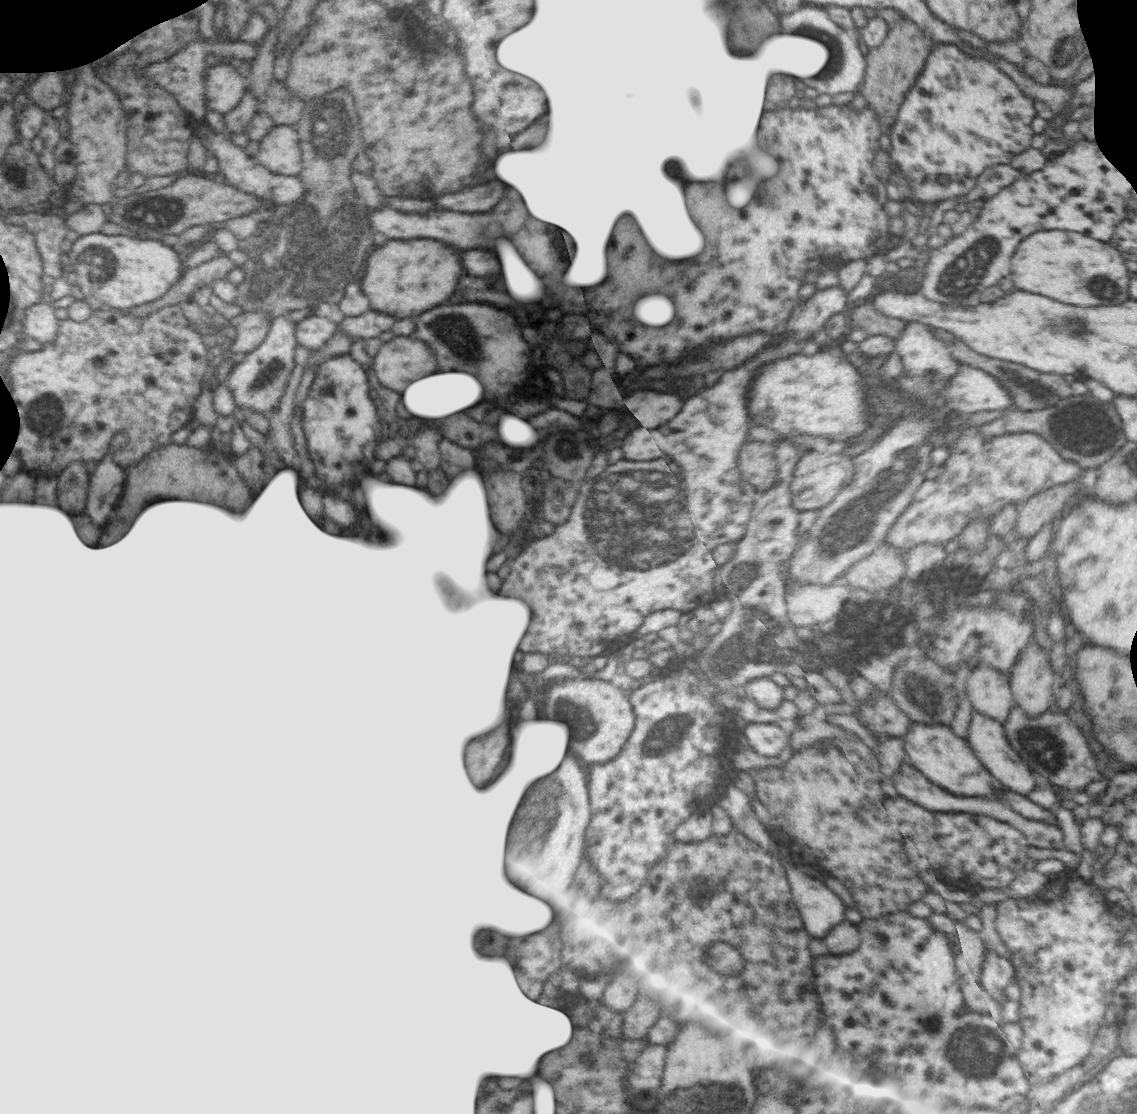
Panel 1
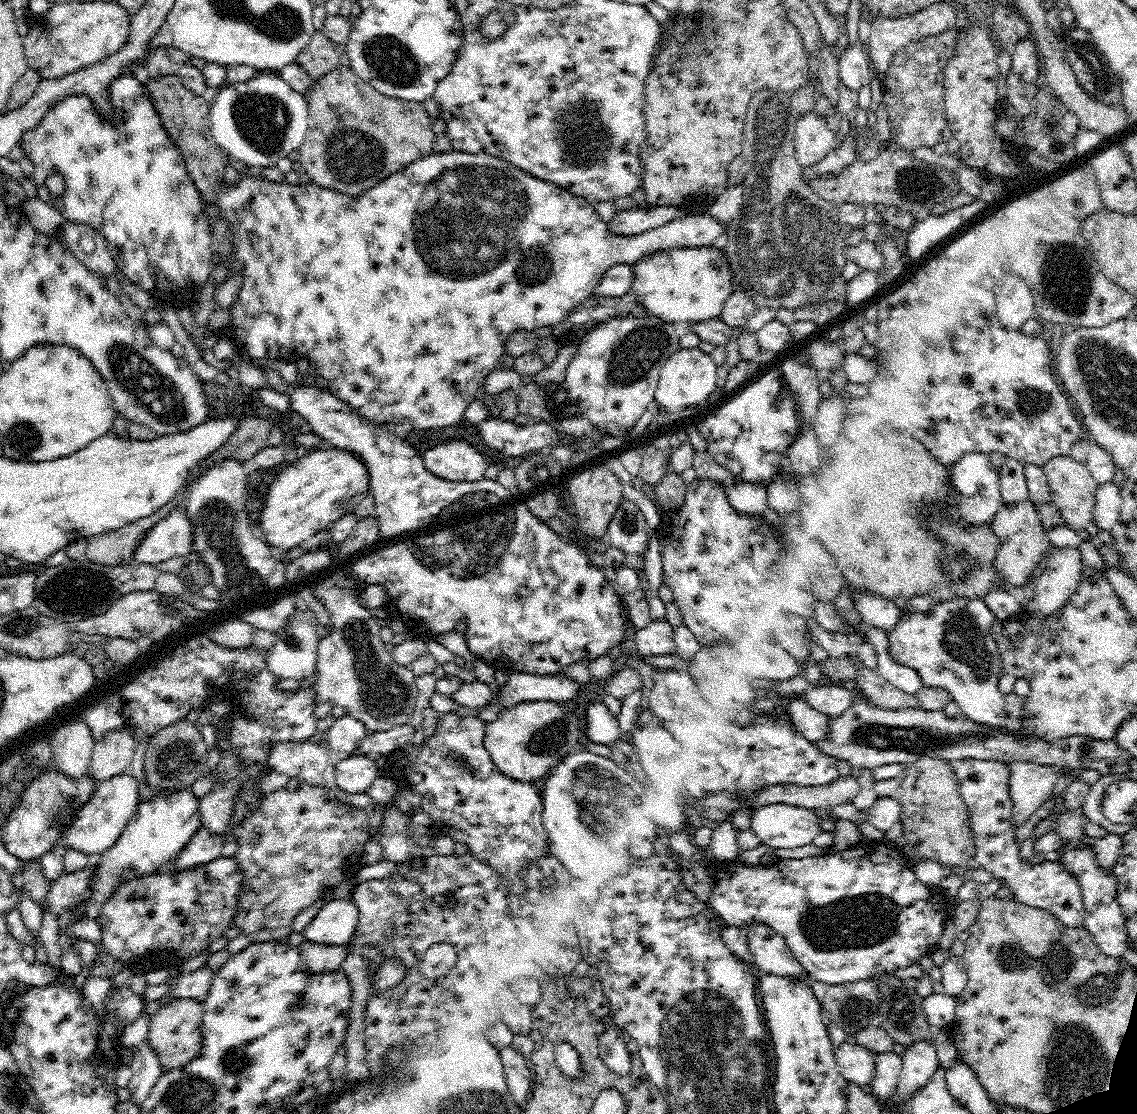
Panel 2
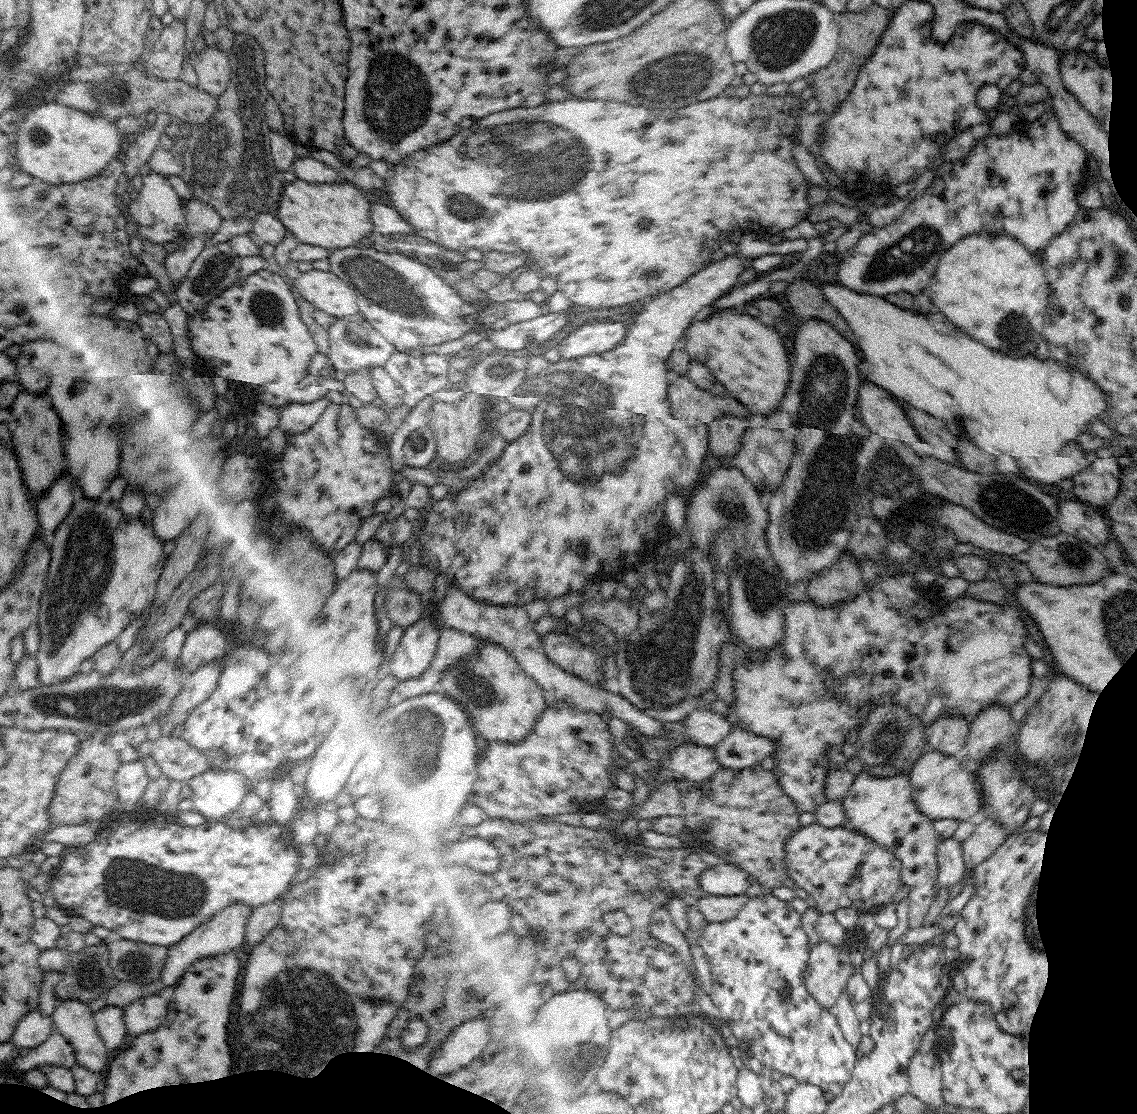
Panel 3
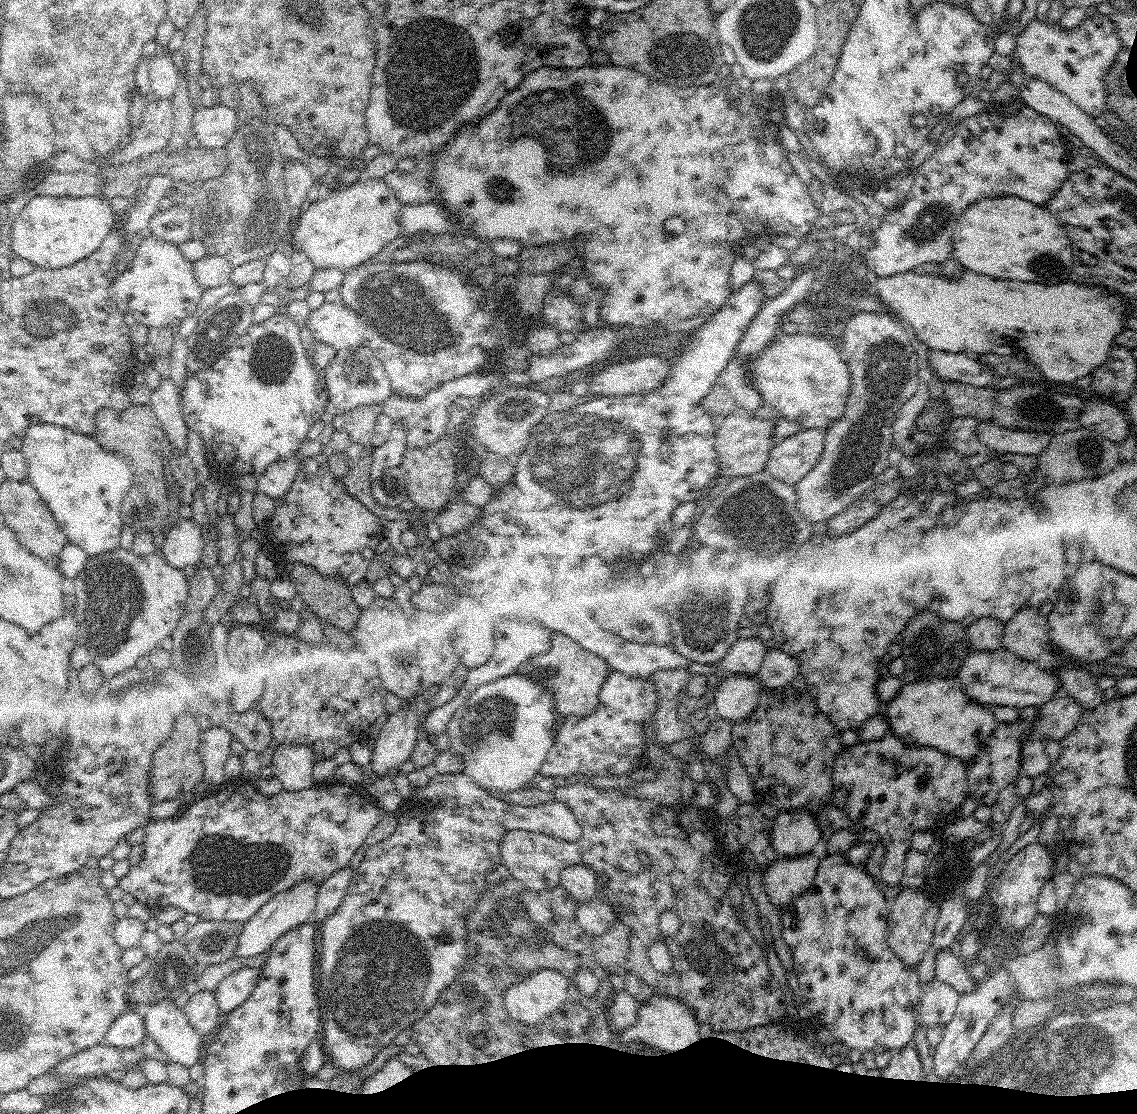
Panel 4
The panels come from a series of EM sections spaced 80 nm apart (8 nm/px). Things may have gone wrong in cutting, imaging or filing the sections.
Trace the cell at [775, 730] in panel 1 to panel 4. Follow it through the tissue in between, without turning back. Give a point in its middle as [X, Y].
[736, 696]

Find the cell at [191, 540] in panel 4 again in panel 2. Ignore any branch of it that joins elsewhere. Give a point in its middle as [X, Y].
[874, 612]

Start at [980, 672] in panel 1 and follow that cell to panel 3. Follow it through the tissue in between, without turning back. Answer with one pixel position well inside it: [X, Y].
[950, 734]

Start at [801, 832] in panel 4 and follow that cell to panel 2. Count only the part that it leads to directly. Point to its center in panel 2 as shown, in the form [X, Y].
[335, 923]

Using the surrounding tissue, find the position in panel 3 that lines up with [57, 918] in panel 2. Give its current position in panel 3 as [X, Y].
[944, 877]

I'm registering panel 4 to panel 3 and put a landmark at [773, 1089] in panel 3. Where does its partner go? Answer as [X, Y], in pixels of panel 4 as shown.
[870, 1067]

